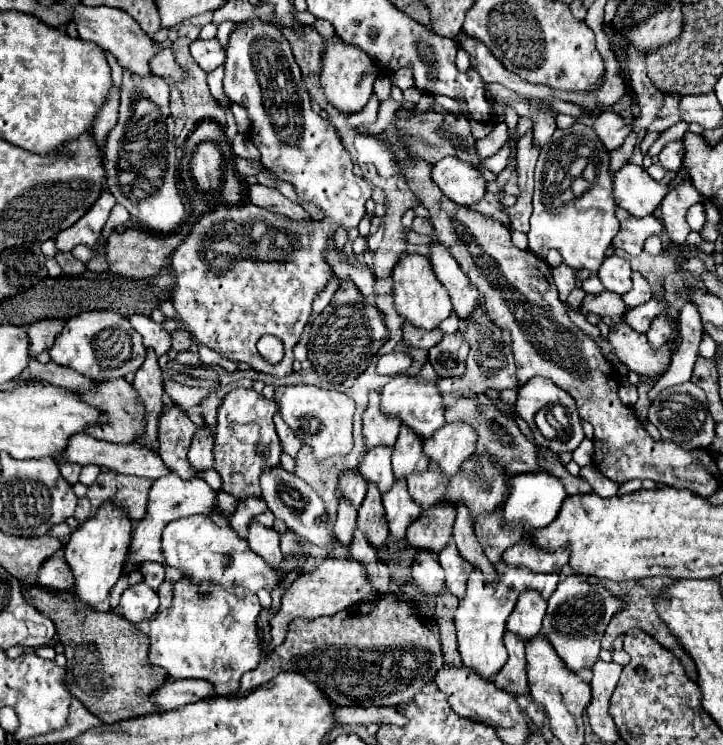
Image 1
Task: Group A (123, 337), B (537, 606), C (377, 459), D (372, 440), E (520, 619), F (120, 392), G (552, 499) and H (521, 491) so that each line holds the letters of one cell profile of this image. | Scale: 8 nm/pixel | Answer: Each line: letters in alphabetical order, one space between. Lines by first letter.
A
B E
C
D
F
G H

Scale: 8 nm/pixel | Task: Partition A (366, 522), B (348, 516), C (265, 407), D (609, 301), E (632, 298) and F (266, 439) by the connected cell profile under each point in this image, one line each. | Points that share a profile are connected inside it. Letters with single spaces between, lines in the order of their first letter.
A
B
C F
D
E

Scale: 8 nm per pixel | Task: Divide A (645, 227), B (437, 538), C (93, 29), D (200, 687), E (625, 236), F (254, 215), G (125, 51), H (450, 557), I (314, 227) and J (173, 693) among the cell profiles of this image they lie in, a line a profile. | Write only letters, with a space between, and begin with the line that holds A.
A E
B
C G
D J
F I
H

